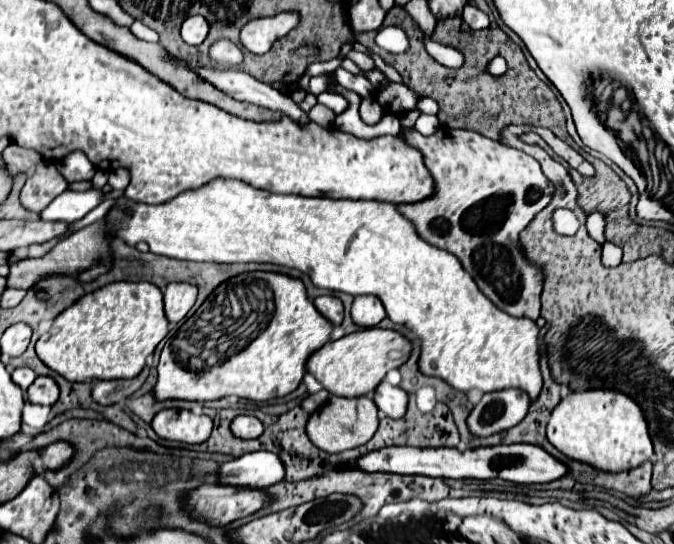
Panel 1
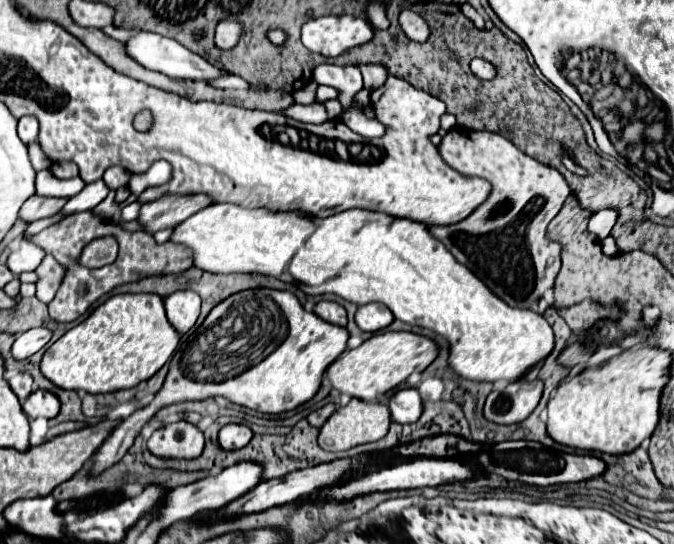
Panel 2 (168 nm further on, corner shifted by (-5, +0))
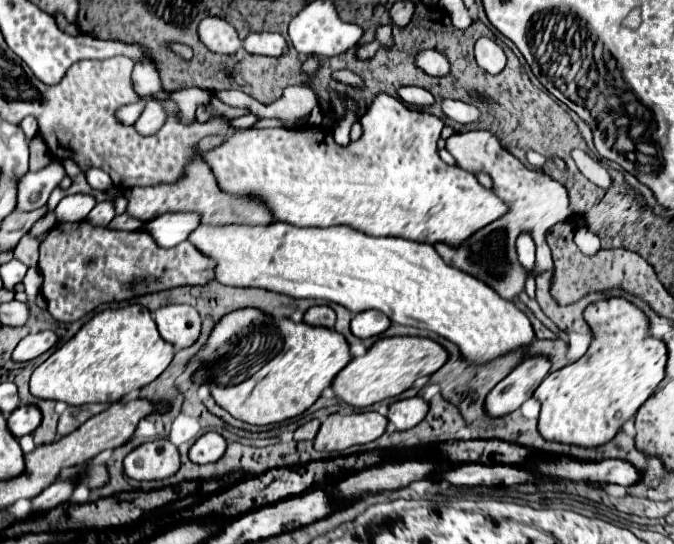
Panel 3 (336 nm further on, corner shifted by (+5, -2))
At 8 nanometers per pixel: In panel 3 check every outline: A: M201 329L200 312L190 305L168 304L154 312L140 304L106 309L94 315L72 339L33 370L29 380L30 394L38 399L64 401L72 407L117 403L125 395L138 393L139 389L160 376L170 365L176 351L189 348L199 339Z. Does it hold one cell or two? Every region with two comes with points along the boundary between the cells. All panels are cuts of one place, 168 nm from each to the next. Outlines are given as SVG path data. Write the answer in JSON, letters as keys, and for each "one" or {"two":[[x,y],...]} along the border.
{"A":{"two":[[152,312],[151,315],[159,335],[176,350]]}}

